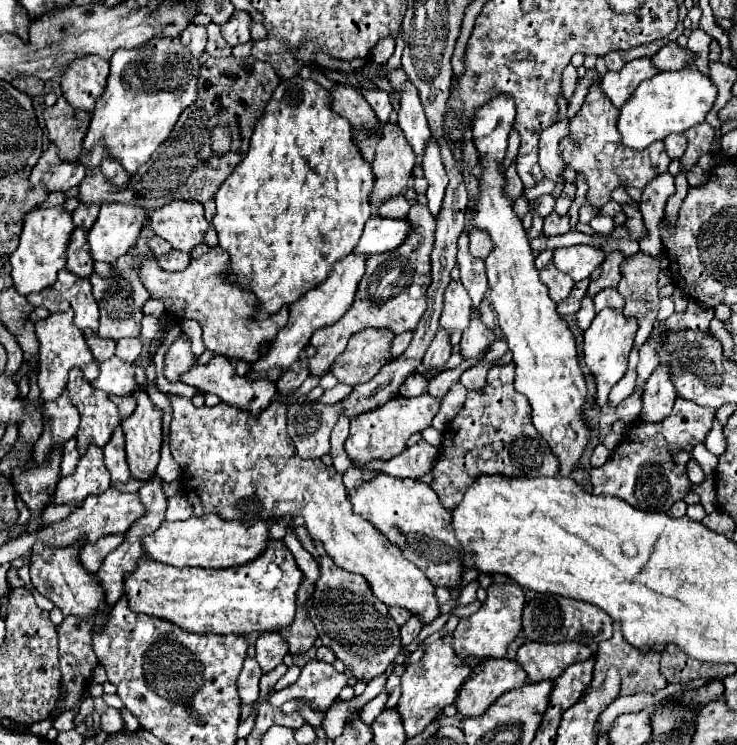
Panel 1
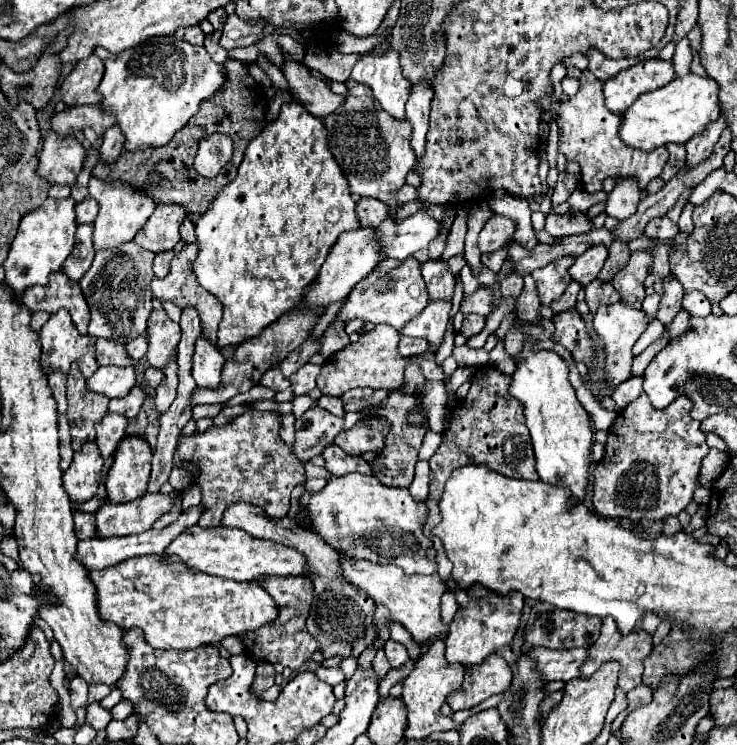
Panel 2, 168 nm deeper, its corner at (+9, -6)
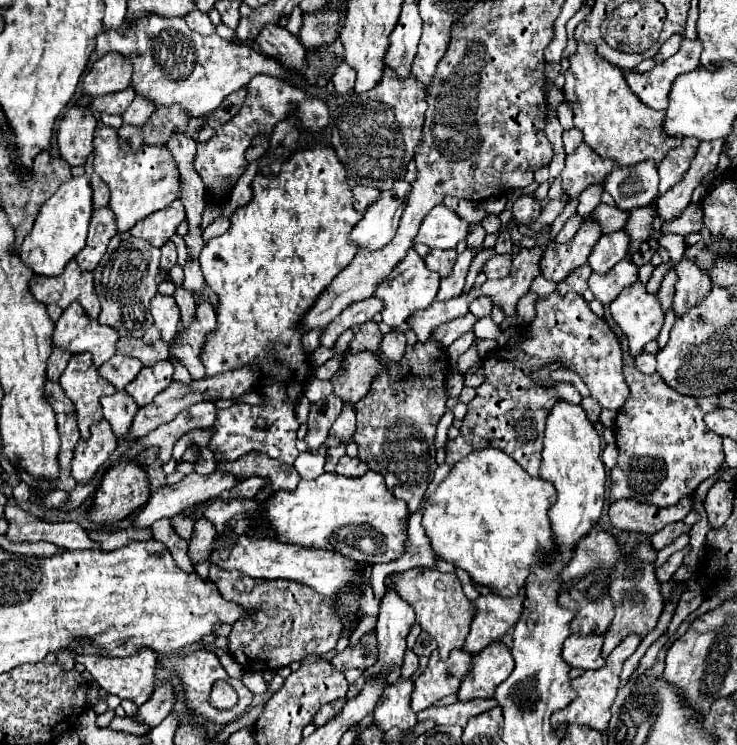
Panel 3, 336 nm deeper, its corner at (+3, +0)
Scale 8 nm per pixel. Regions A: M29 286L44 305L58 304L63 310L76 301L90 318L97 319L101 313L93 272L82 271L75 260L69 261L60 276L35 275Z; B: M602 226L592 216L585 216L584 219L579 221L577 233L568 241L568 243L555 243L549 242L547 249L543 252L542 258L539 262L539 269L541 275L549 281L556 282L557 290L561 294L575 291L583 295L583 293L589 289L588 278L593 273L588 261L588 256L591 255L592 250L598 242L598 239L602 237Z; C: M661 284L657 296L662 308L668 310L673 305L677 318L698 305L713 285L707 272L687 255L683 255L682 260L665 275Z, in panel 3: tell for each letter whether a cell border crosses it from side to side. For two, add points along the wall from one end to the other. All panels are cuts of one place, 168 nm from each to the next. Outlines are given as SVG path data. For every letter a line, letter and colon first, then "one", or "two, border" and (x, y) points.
A: one
B: two, border (587, 262), (574, 268), (556, 283)
C: two, border (673, 269), (676, 276), (672, 297), (673, 304)

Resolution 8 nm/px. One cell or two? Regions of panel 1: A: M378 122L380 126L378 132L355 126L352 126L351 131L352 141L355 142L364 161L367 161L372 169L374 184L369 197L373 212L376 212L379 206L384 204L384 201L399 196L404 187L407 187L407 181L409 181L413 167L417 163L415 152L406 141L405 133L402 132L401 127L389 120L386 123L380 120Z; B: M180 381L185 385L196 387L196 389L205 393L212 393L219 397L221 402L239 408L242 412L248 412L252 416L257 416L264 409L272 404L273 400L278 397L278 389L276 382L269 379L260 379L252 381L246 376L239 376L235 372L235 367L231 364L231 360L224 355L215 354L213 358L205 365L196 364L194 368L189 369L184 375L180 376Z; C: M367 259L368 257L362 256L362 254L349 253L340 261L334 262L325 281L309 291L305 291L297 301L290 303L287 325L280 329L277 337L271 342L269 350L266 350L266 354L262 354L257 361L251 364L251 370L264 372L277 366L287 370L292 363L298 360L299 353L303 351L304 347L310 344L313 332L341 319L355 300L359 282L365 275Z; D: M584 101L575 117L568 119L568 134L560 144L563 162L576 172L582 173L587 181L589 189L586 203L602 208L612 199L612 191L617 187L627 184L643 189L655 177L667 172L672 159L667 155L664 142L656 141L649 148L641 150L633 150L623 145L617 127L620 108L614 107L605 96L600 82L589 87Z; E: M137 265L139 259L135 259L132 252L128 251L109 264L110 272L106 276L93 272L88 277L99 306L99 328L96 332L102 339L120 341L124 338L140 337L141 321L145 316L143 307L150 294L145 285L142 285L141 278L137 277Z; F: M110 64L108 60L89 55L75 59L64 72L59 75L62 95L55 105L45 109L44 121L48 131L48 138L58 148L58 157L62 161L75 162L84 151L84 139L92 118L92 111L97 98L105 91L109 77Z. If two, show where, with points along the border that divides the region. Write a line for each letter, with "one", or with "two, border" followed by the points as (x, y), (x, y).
A: one
B: one
C: one
D: one
E: one
F: two, border (62, 94), (75, 108), (91, 112)

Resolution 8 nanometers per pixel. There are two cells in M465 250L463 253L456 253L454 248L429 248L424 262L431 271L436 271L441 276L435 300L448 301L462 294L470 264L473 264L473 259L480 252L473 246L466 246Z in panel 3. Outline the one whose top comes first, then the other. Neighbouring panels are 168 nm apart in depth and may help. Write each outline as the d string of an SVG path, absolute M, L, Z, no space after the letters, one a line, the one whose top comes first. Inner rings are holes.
M466 246L465 250L463 253L457 253L451 273L441 278L435 300L448 301L462 294L470 264L473 264L473 259L480 252L480 250L473 248L473 246Z
M429 248L429 253L425 255L424 262L431 271L439 273L441 278L451 273L454 267L455 257L457 253L455 249L437 249Z

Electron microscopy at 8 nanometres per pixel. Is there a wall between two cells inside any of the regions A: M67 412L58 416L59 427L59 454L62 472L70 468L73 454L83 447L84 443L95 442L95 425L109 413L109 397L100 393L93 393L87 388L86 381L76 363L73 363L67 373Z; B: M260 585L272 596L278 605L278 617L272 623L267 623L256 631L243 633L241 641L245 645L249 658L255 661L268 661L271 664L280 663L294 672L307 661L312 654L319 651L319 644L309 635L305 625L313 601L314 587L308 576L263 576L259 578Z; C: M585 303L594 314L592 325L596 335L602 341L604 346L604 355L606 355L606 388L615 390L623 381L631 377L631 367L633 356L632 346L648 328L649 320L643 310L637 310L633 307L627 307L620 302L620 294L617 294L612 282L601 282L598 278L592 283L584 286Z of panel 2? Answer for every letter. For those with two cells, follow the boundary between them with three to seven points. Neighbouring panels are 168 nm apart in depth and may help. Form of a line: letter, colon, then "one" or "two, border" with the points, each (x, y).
A: two, border (66, 414), (70, 433), (70, 446), (74, 452)
B: one
C: two, border (618, 302), (607, 305), (603, 304), (594, 314)

